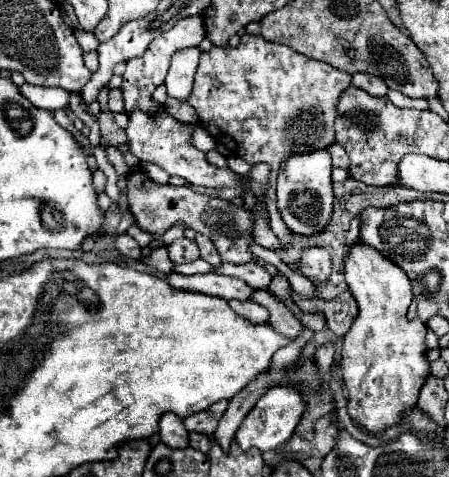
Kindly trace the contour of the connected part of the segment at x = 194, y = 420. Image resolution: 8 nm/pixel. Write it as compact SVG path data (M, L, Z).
M218 401L212 407L208 407L208 409L200 411L200 413L194 413L194 415L186 417L184 419L184 425L186 425L188 431L212 435L216 431L216 425L218 425L220 417L224 415L226 407L228 407L228 401Z

